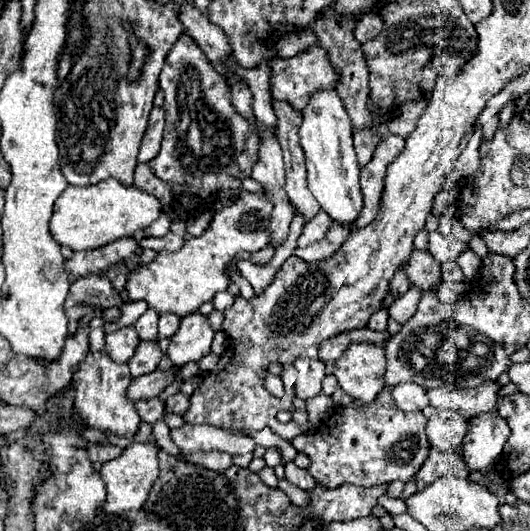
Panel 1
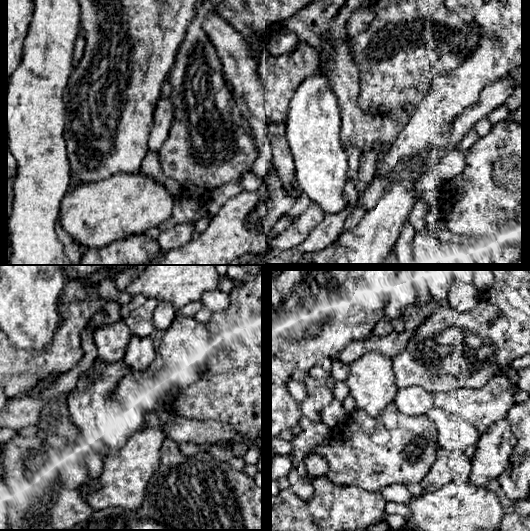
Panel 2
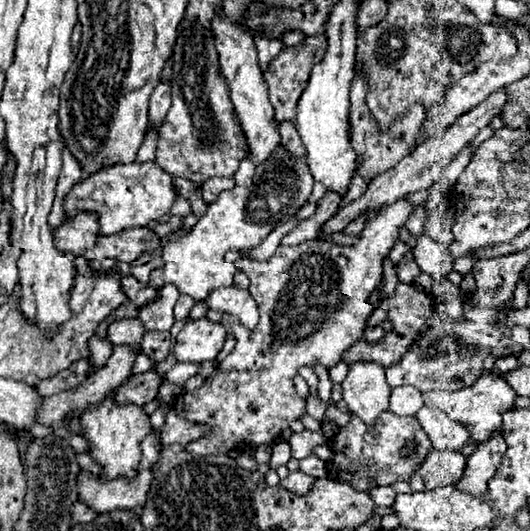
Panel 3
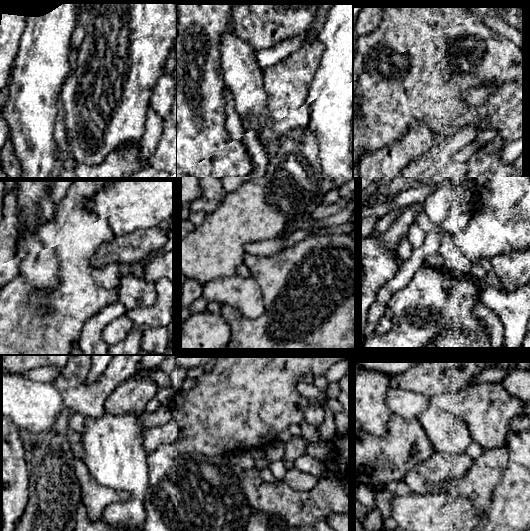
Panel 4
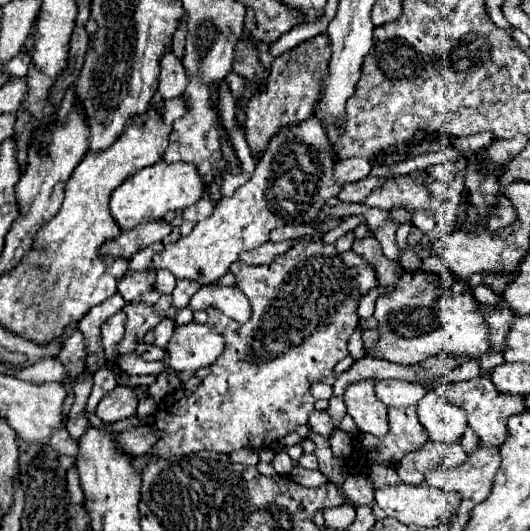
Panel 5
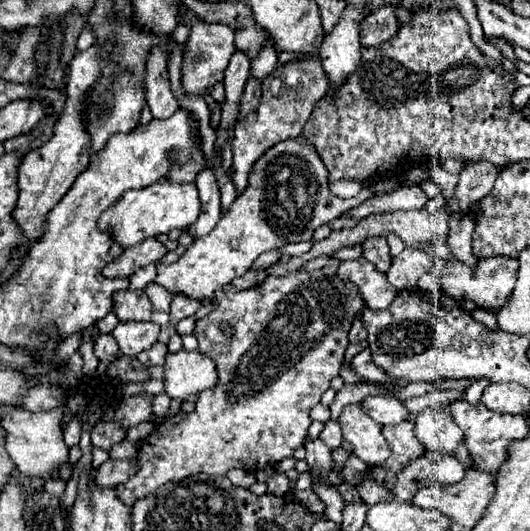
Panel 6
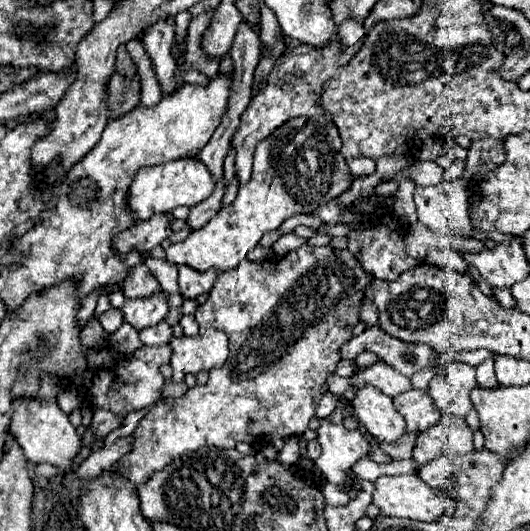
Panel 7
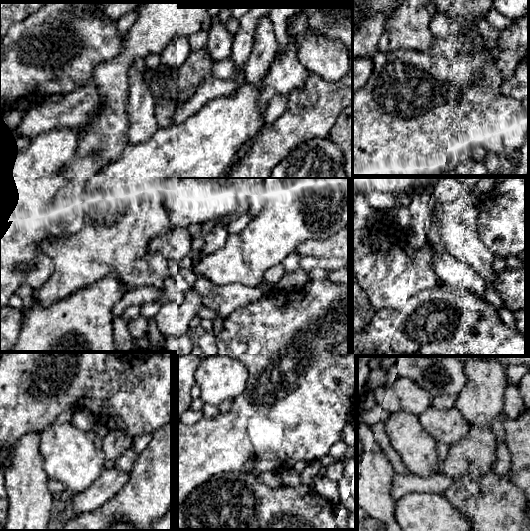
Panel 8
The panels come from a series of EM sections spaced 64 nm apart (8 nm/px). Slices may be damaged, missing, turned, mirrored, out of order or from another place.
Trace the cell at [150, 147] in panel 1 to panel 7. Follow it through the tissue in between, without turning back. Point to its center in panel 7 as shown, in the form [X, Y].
[159, 40]

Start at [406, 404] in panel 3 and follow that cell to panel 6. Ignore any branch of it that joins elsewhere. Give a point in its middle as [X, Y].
[386, 411]

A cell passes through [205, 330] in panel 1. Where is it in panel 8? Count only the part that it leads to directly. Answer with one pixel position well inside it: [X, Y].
[221, 378]

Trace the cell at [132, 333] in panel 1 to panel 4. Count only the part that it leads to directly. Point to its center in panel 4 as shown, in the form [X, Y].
[114, 333]

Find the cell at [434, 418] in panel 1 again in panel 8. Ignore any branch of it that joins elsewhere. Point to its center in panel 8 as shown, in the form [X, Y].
[480, 402]

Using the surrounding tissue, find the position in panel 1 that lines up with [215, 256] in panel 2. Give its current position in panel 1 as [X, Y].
[210, 258]

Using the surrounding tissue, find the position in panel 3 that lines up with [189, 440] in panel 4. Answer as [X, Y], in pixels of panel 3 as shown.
[195, 439]

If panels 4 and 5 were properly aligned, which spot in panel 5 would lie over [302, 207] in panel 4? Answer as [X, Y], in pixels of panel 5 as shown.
[292, 215]

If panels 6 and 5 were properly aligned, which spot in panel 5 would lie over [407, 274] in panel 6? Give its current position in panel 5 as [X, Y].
[416, 253]

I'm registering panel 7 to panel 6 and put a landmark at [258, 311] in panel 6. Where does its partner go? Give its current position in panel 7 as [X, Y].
[270, 282]

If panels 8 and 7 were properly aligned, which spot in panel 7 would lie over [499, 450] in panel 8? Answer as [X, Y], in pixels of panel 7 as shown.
[473, 430]

